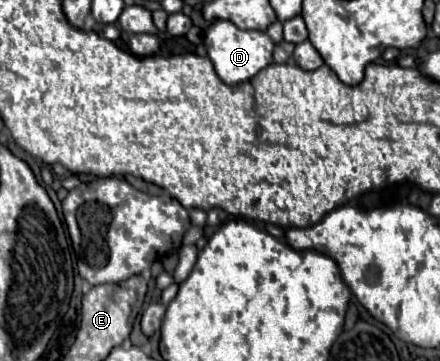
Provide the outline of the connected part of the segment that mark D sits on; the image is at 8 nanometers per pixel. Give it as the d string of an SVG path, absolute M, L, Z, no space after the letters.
M215 20L207 30L205 30L205 46L209 52L209 58L215 66L217 76L225 84L241 84L253 78L259 70L269 66L273 62L273 40L269 38L267 32L261 30L241 30L233 22L227 20Z

